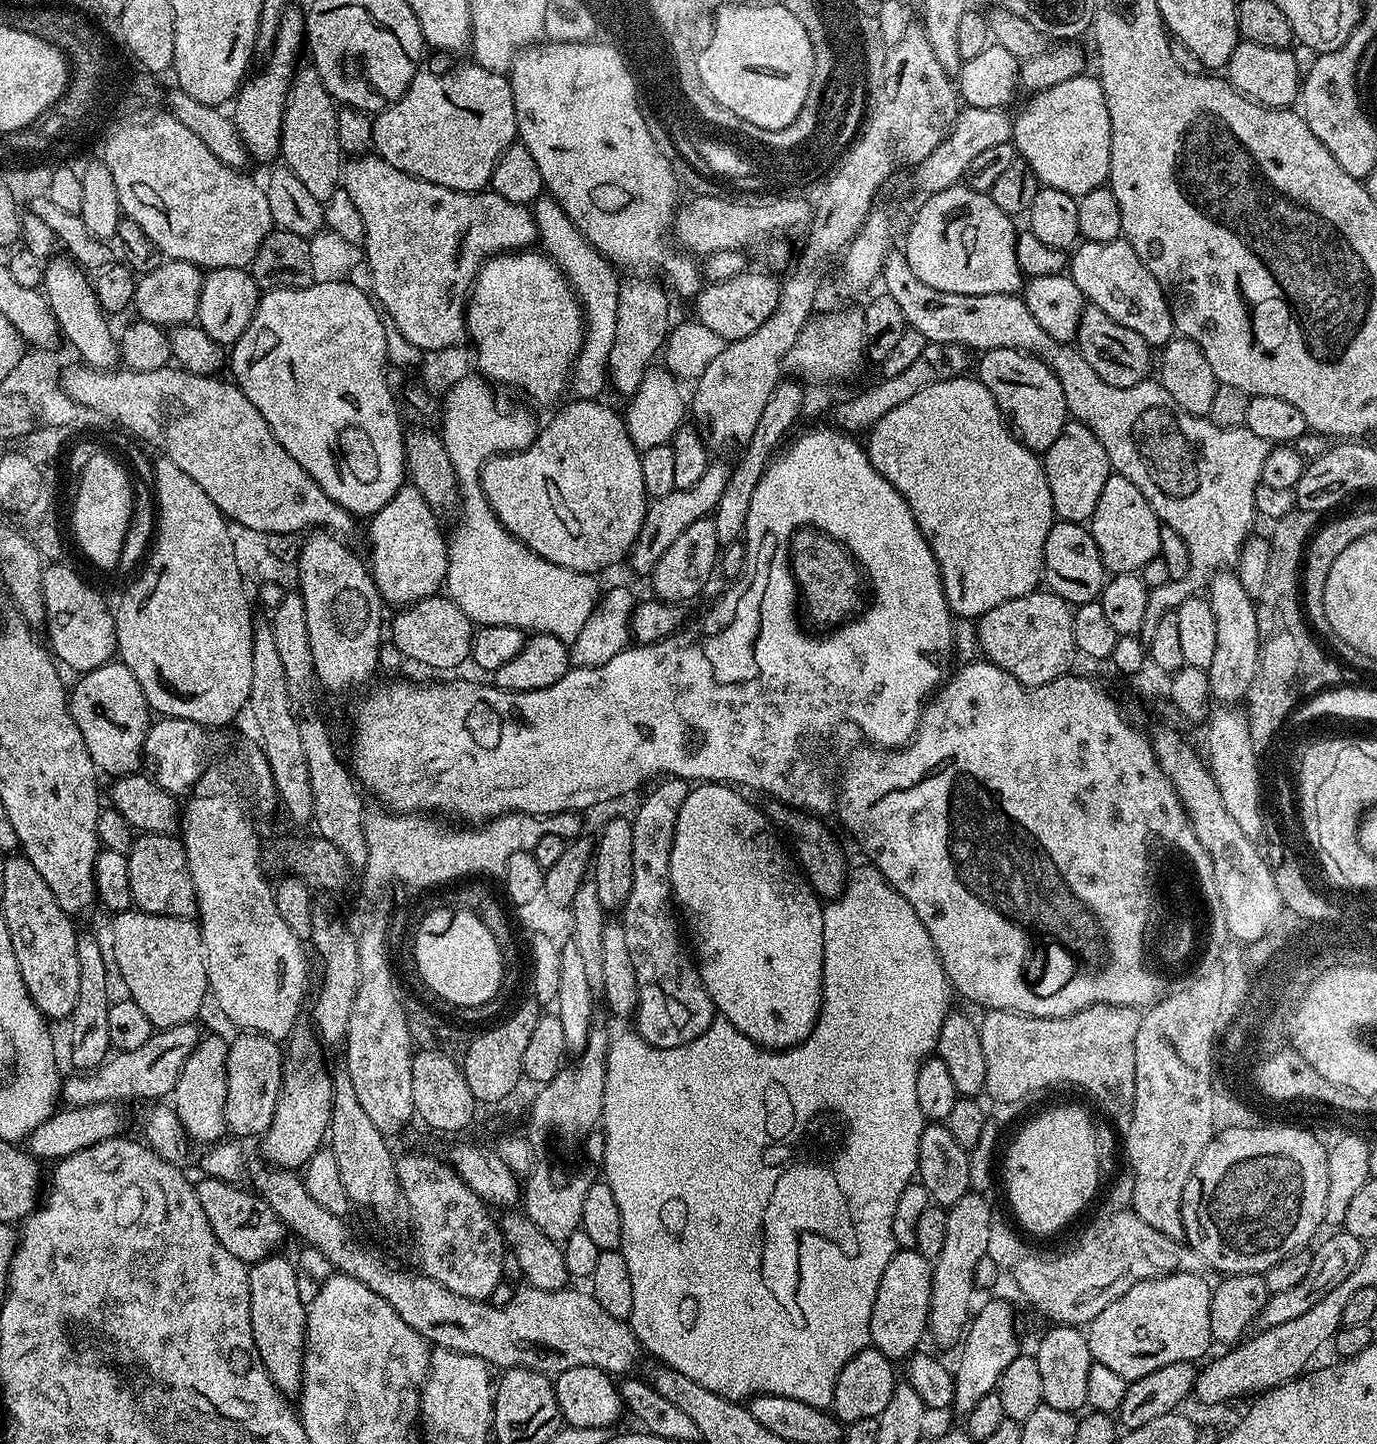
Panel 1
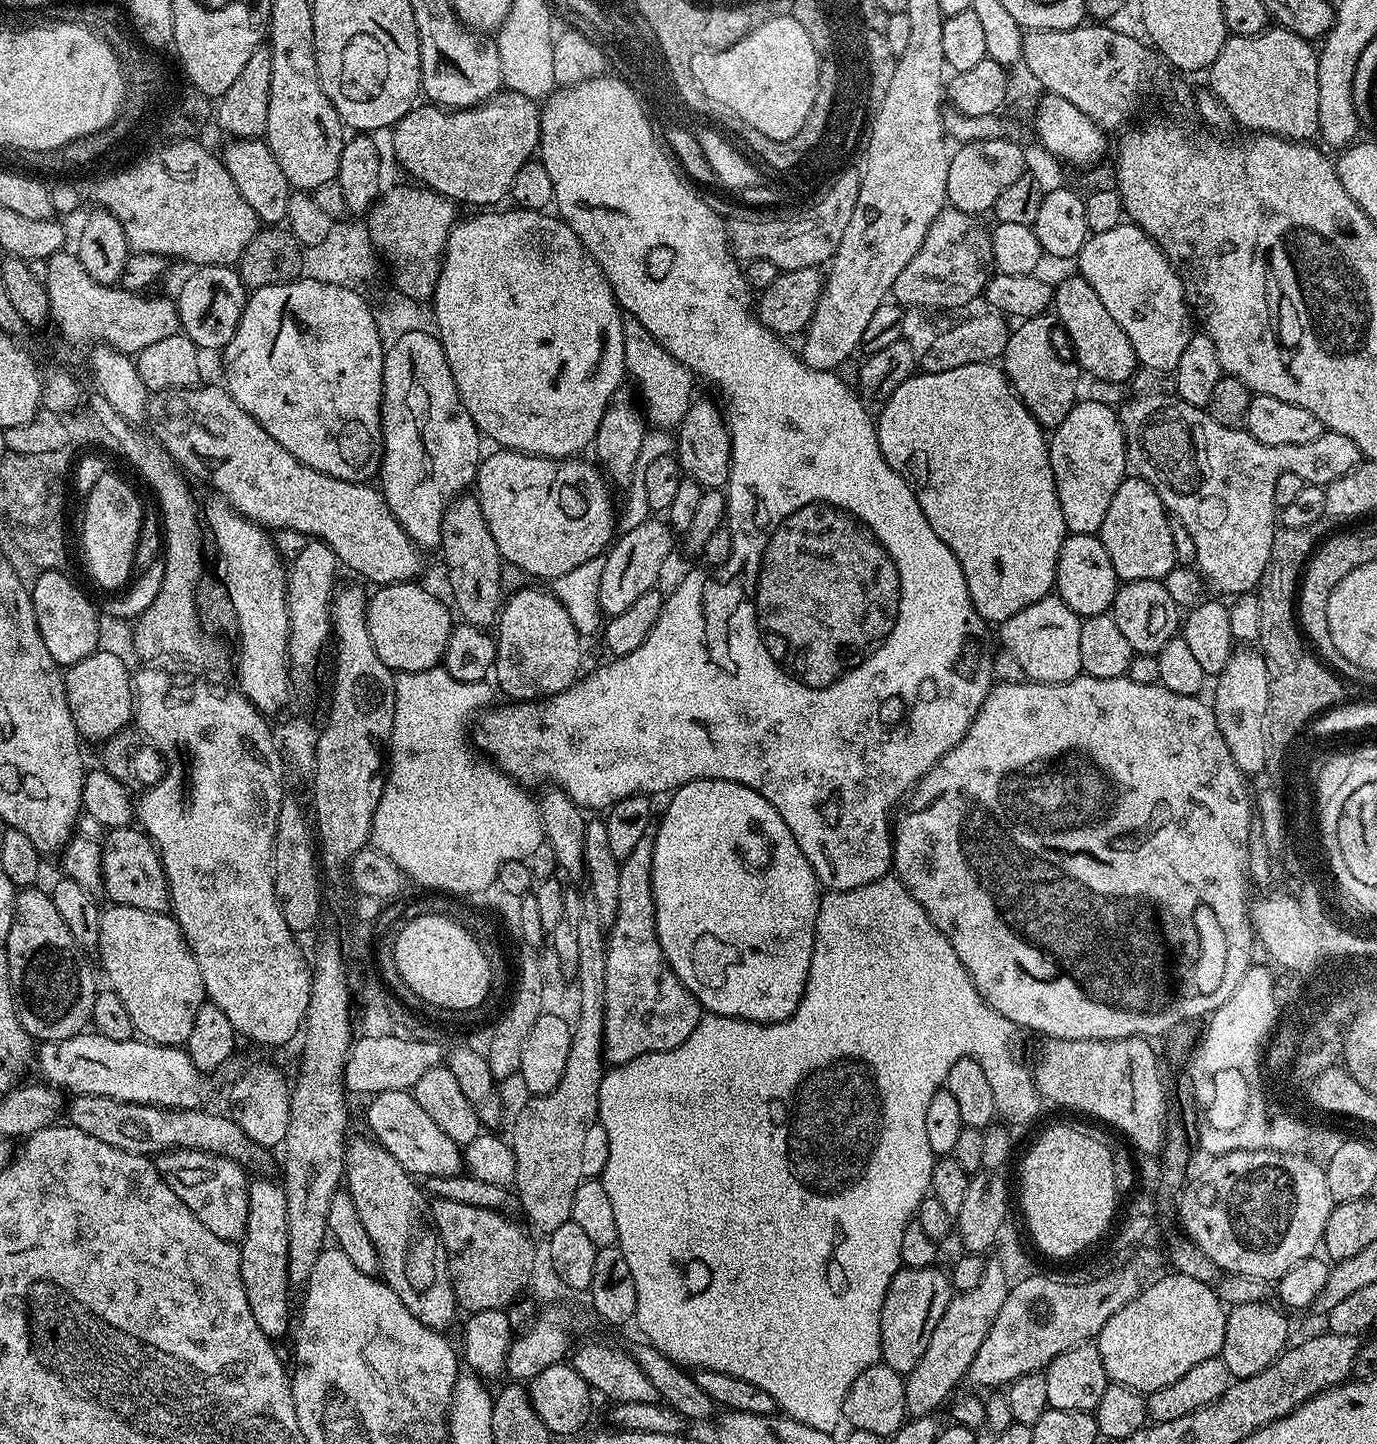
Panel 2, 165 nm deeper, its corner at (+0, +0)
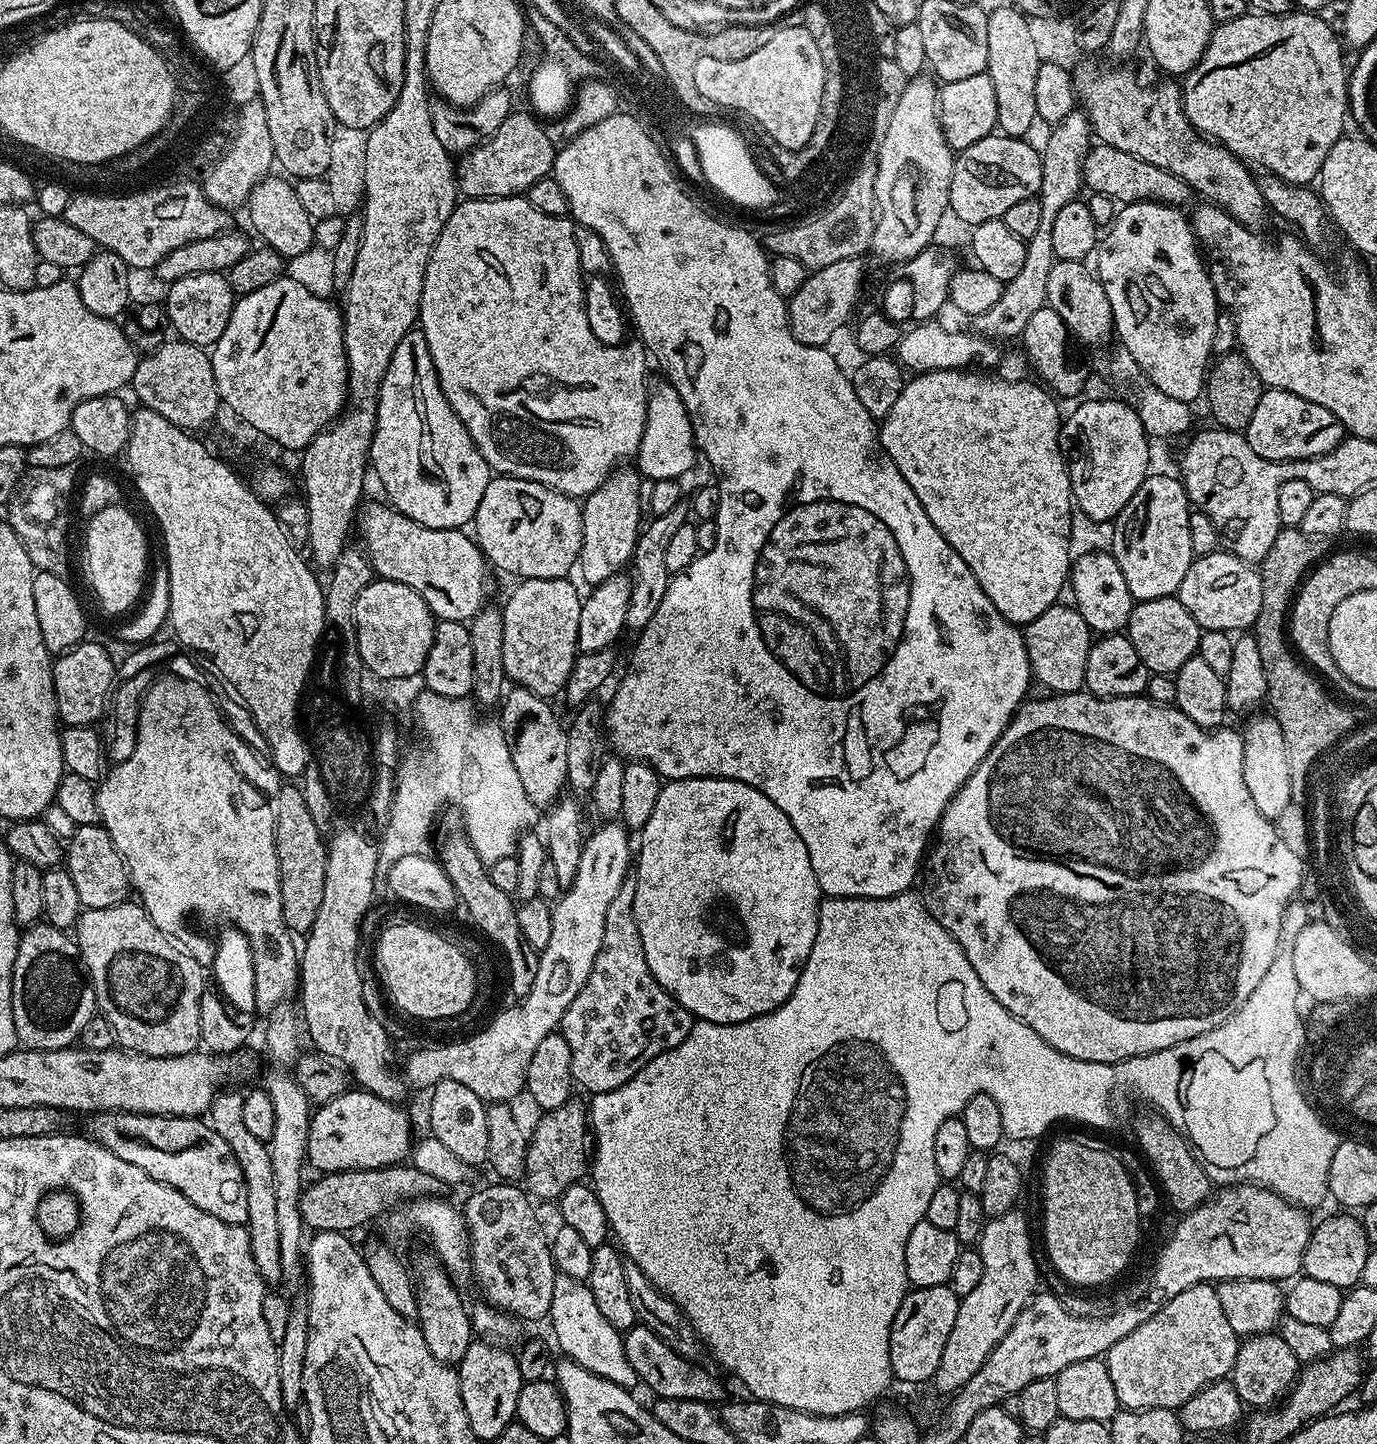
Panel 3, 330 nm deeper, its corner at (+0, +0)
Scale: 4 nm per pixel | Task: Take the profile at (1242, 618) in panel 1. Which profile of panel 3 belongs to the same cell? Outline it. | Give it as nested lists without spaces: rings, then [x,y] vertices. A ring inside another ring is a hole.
[[[1256,714],[1245,728],[1242,728],[1244,745],[1242,746],[1242,778],[1246,778],[1246,790],[1250,790],[1250,798],[1254,798],[1254,806],[1258,806],[1267,820],[1276,822],[1293,807],[1292,787],[1288,777],[1286,762],[1286,738],[1282,738],[1282,726],[1278,726],[1275,716]]]

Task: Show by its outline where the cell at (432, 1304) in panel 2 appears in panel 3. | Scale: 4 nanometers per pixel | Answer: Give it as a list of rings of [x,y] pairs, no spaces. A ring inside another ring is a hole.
[[[427,1255],[417,1262],[416,1268],[414,1267],[418,1304],[416,1320],[422,1330],[422,1338],[426,1338],[426,1346],[430,1346],[430,1354],[434,1354],[438,1362],[457,1366],[462,1362],[467,1347],[474,1341],[472,1318],[466,1304],[464,1308],[464,1300],[460,1297],[461,1289],[457,1287],[435,1255]]]

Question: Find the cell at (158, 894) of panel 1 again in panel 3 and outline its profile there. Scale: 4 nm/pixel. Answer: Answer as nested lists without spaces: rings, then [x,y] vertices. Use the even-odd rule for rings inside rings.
[[[81,824],[77,827],[74,838],[66,844],[66,867],[70,878],[74,878],[74,887],[78,890],[81,909],[105,908],[123,904],[129,899],[130,881],[128,868],[124,864],[124,855],[114,846],[110,834],[100,824]]]

